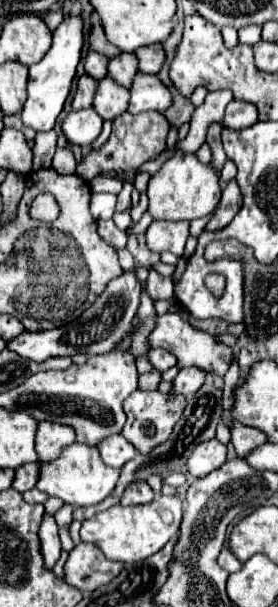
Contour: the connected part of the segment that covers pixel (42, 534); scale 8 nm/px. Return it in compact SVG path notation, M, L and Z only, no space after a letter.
M45 514L43 522L41 522L41 530L39 530L39 538L41 538L41 554L45 560L45 568L53 570L53 566L59 560L61 554L61 544L59 544L59 534L57 534L57 524L55 518Z

